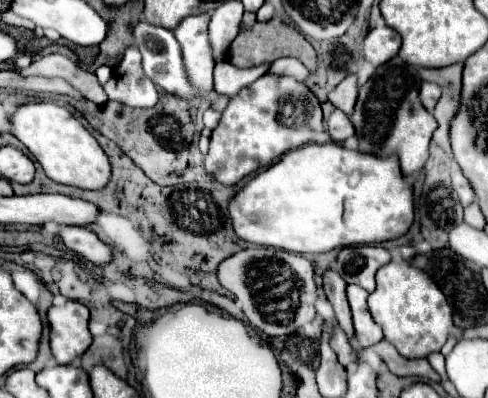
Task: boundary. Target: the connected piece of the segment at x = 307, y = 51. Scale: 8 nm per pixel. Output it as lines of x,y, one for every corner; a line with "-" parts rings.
272,24
272,26
254,26
250,30
242,28
240,34
236,36
234,44
230,46
230,52
228,52
228,60
232,60
234,66
238,68
252,68
252,66
258,66
258,64
270,64
274,62
276,58
282,58
282,56
292,56
292,58
298,58
308,70
310,74
316,72
318,64
316,64
316,50
312,48
312,44
294,28
294,26
286,26
286,24

